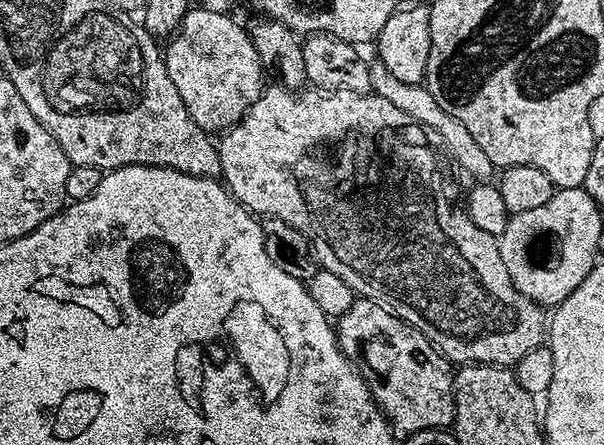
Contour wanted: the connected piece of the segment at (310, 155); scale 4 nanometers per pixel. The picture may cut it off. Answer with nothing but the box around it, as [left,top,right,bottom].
[217,83,544,366]

